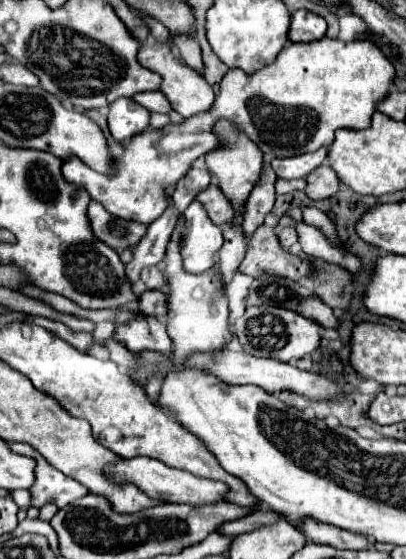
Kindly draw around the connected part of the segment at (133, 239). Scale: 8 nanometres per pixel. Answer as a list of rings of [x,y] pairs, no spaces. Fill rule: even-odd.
[[[94,200],[88,206],[88,216],[96,238],[112,246],[116,252],[124,250],[124,246],[138,244],[146,230],[146,226],[140,226],[138,222],[126,222],[108,214],[104,206],[100,206],[100,202],[94,202]]]

